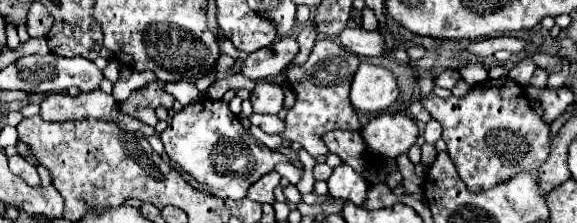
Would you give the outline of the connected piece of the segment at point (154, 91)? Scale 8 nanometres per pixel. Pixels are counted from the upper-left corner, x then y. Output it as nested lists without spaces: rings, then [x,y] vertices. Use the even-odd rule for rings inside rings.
[[[152,81],[144,85],[142,89],[134,91],[126,101],[118,103],[118,111],[124,115],[130,115],[140,121],[158,121],[156,107],[170,109],[176,99],[162,89],[160,81]]]

